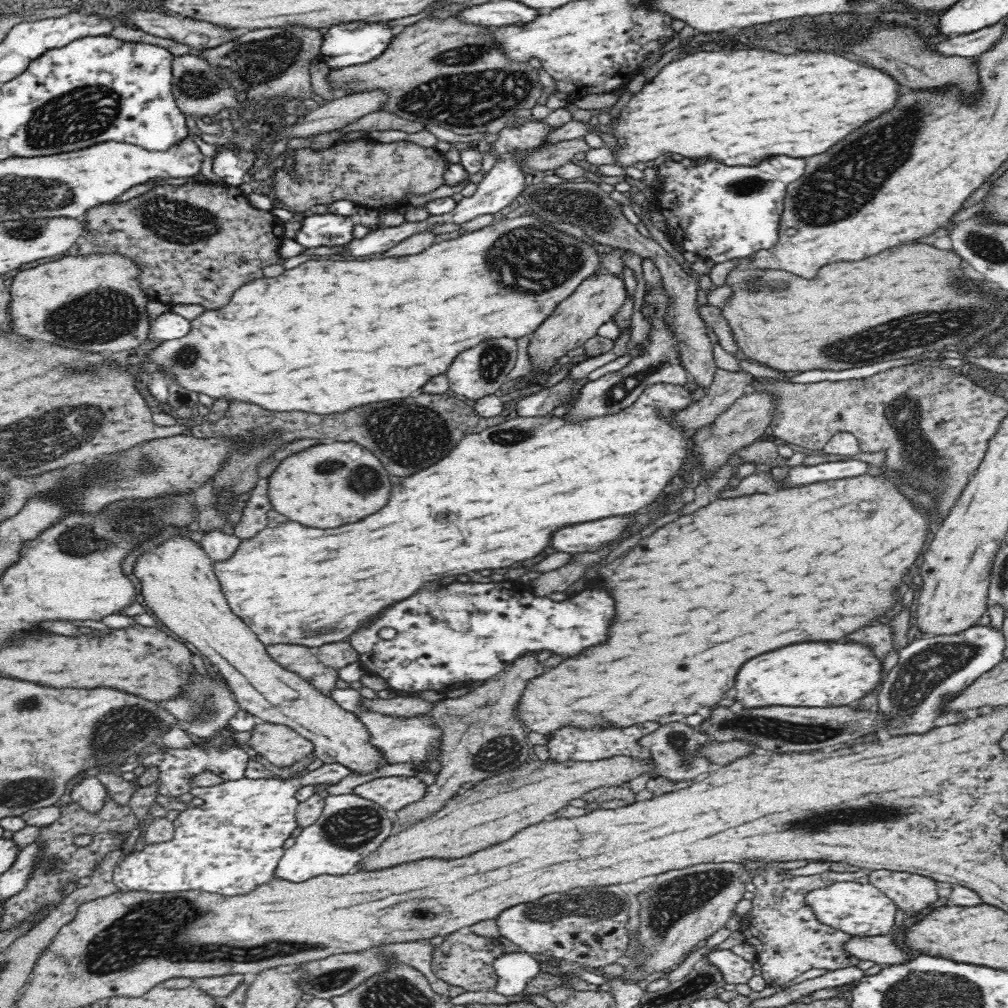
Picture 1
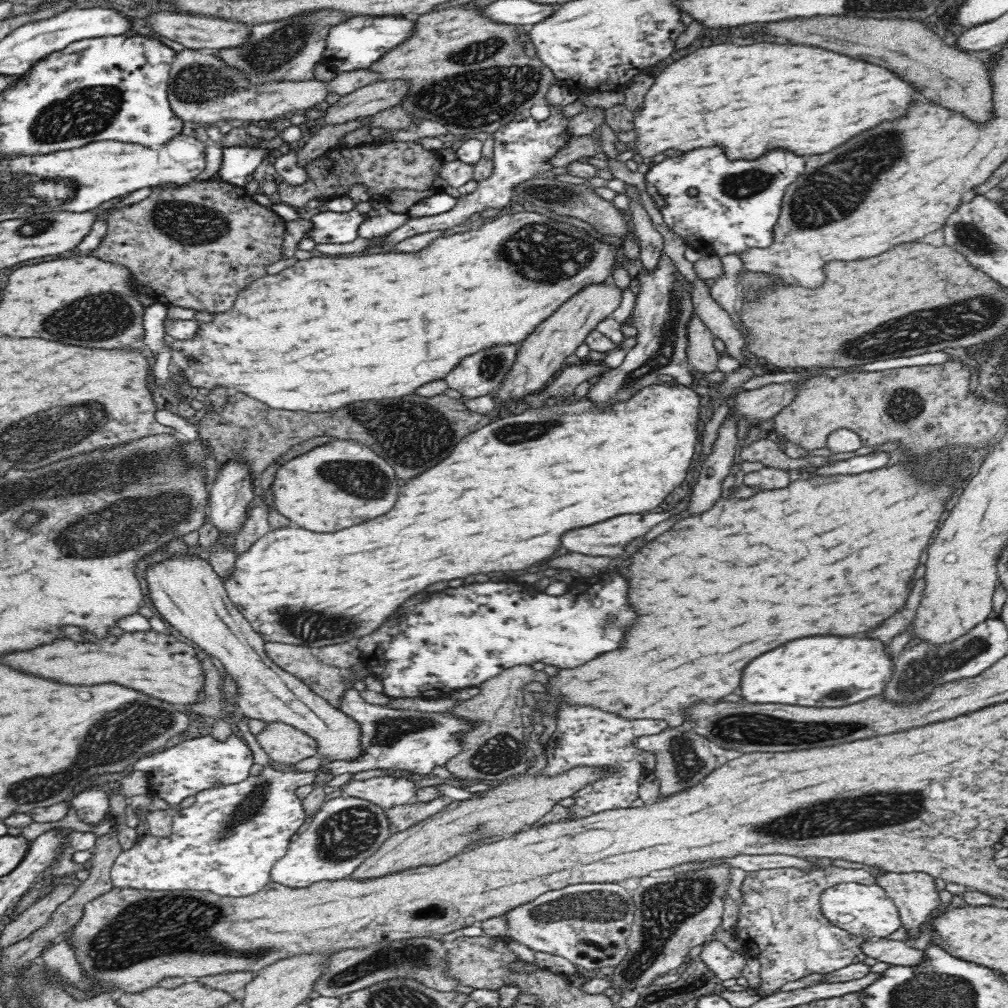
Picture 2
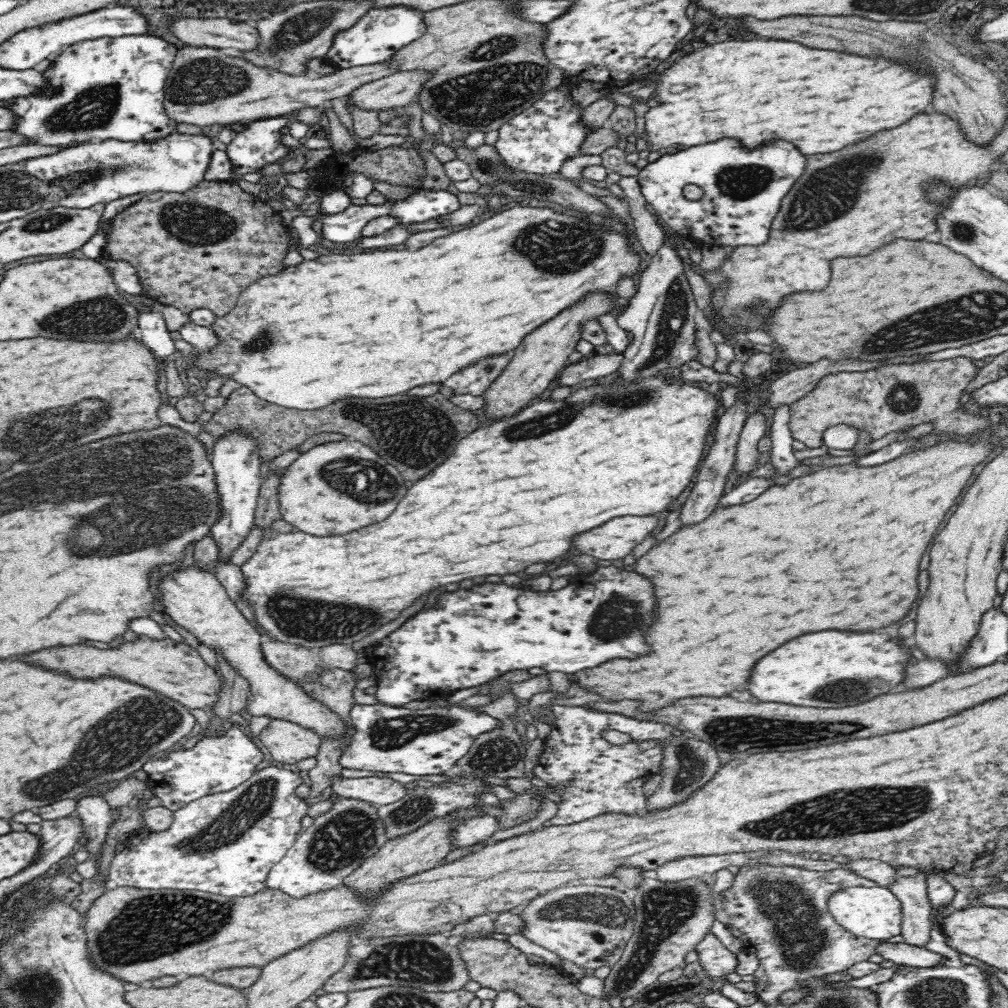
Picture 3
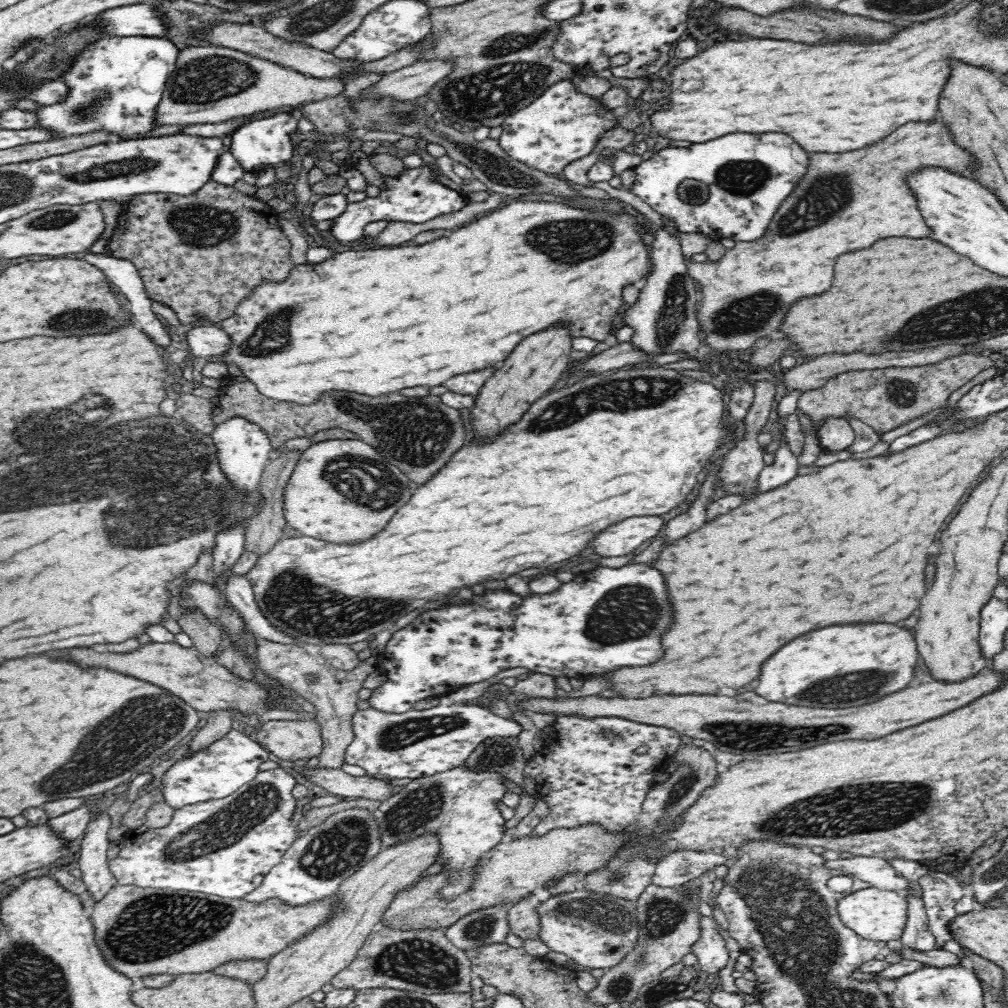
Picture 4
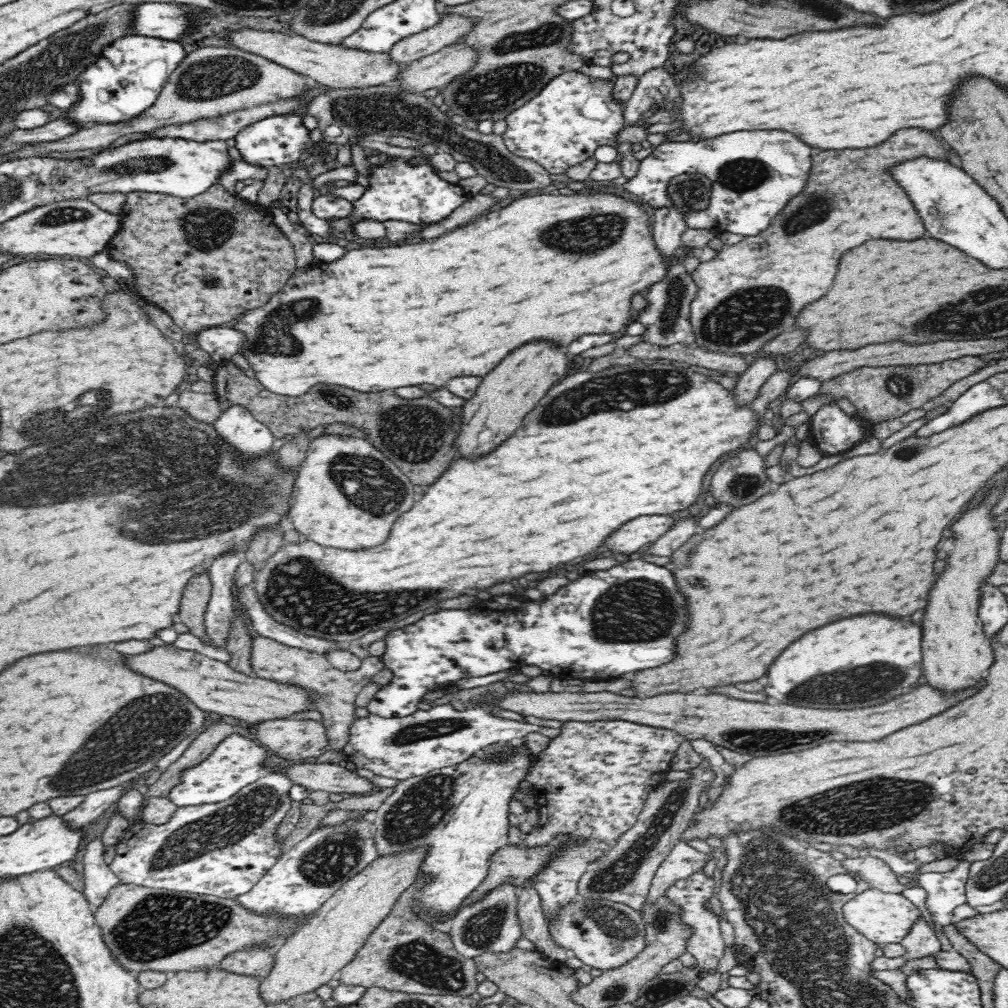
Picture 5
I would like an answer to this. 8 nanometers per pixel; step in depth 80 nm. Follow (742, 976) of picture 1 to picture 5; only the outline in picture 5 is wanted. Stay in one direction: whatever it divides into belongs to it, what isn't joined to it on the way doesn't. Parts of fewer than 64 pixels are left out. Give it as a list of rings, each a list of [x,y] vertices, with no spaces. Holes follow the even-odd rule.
[[[698,871],[674,883],[665,894],[668,894],[668,897],[676,905],[680,905],[680,909],[683,909],[681,920],[693,928],[693,935],[687,942],[687,951],[696,958],[696,964],[704,968],[704,970],[716,969],[718,964],[720,964],[721,958],[724,956],[724,952],[726,952],[726,944],[724,939],[722,939],[722,935],[720,935],[718,916],[714,915],[710,908],[708,910],[704,908],[704,902],[712,898],[714,894],[714,880],[712,877],[708,878],[708,876],[704,875],[704,872]]]

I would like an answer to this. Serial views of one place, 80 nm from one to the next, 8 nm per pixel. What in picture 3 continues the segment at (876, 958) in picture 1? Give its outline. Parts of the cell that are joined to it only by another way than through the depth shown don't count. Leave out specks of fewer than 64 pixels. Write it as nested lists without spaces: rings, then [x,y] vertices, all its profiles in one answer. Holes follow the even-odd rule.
[[[880,941],[878,946],[874,946],[874,954],[879,954],[883,960],[889,960],[895,965],[905,967],[930,968],[942,960],[942,955],[926,947],[911,945],[905,941],[898,943]]]

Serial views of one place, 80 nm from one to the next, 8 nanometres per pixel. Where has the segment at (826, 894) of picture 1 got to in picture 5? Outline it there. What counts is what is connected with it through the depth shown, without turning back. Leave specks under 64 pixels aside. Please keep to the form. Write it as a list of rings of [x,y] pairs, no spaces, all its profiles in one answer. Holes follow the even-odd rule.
[[[870,888],[859,894],[855,894],[848,900],[842,909],[842,914],[846,923],[854,927],[861,935],[868,940],[881,946],[890,942],[902,942],[904,935],[910,930],[912,922],[920,918],[920,910],[906,900],[902,894],[887,893],[881,890]]]

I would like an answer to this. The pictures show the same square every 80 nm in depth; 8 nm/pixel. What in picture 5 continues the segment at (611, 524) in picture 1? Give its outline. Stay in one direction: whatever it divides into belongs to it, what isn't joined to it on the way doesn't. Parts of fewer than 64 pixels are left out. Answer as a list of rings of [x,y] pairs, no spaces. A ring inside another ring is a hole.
[[[640,516],[628,520],[624,526],[618,528],[618,532],[610,534],[604,545],[613,554],[631,555],[642,546],[658,540],[672,524],[674,520],[670,516]]]

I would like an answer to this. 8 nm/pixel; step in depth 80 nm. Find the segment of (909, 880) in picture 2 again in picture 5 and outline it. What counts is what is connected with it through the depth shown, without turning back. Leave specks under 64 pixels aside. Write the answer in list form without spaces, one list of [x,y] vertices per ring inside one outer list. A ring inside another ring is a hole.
[[[921,914],[918,920],[912,922],[912,926],[904,935],[901,944],[906,948],[906,957],[909,958],[931,956],[945,946],[945,942],[932,930]]]

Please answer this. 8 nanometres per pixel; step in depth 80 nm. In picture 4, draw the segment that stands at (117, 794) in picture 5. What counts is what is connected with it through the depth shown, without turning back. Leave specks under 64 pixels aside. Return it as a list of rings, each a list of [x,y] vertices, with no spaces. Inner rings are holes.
[[[82,806],[76,810],[67,812],[66,814],[57,816],[56,818],[49,818],[46,825],[64,839],[64,845],[70,848],[70,844],[82,836],[86,830],[86,824],[90,822],[90,808]]]

